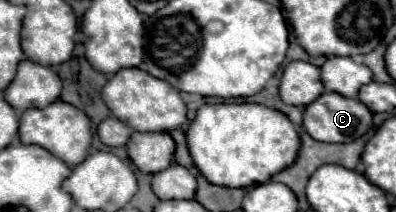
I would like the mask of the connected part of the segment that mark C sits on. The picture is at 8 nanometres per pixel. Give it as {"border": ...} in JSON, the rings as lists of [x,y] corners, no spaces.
{"border":[[[324,92],[318,100],[306,106],[304,128],[306,132],[320,142],[352,142],[366,134],[372,124],[372,112],[356,98],[344,98],[336,92]]]}

